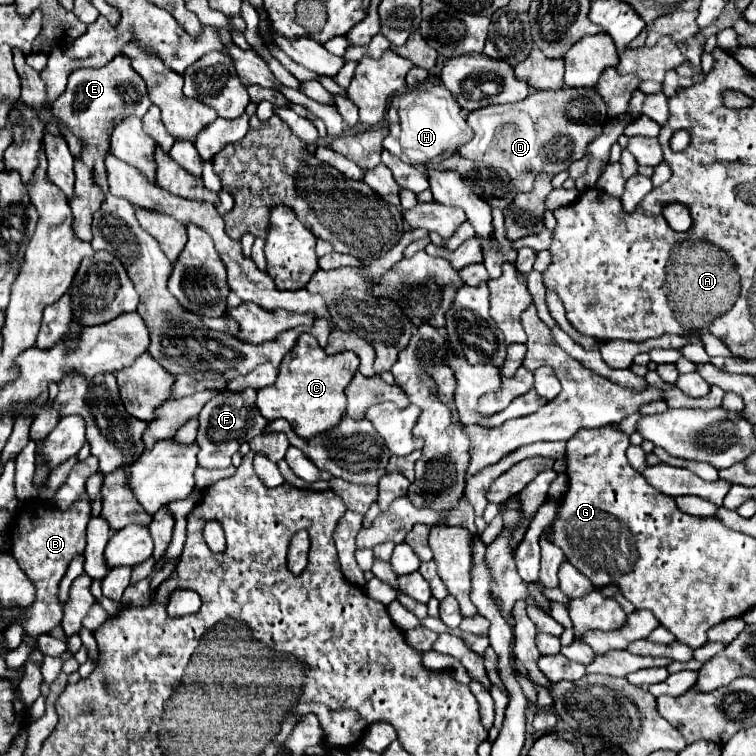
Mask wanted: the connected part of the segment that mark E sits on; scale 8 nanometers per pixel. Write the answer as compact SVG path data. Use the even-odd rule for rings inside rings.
M118 54L112 58L106 66L102 68L78 68L70 74L68 86L64 94L52 104L52 112L62 124L74 132L82 142L84 142L84 152L80 158L75 158L75 184L74 196L68 200L72 214L74 214L74 232L82 242L92 240L90 224L92 224L92 214L100 208L102 196L108 190L106 182L106 170L104 170L104 152L110 148L110 130L114 122L126 118L126 116L138 116L142 118L146 110L150 108L150 98L146 90L146 82L142 80L140 74L134 72L130 66L130 58Z

